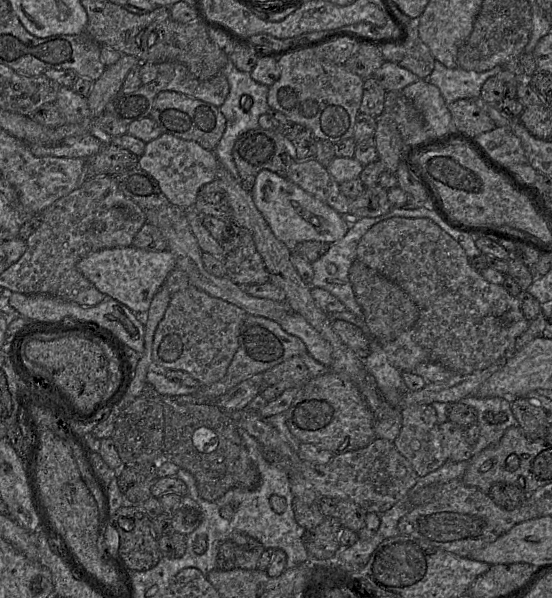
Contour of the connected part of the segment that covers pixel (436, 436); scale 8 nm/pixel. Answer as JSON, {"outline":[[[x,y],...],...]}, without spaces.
{"outline":[[[412,405],[402,408],[402,426],[393,441],[396,449],[410,462],[418,477],[437,470],[448,459],[442,447],[442,434],[437,414],[432,405]]]}

